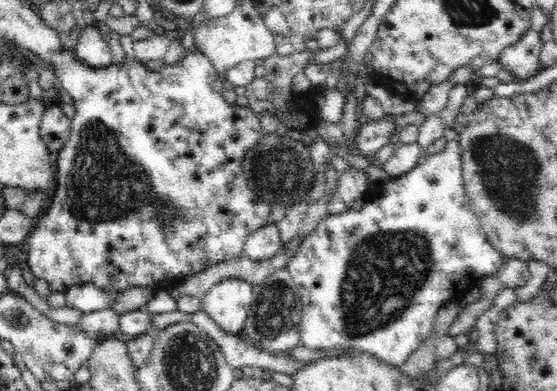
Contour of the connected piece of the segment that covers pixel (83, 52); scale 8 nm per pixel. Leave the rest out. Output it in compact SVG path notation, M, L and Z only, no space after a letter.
M96 24L86 26L81 33L75 47L75 55L90 68L106 68L114 60L110 53L110 46L102 38Z

